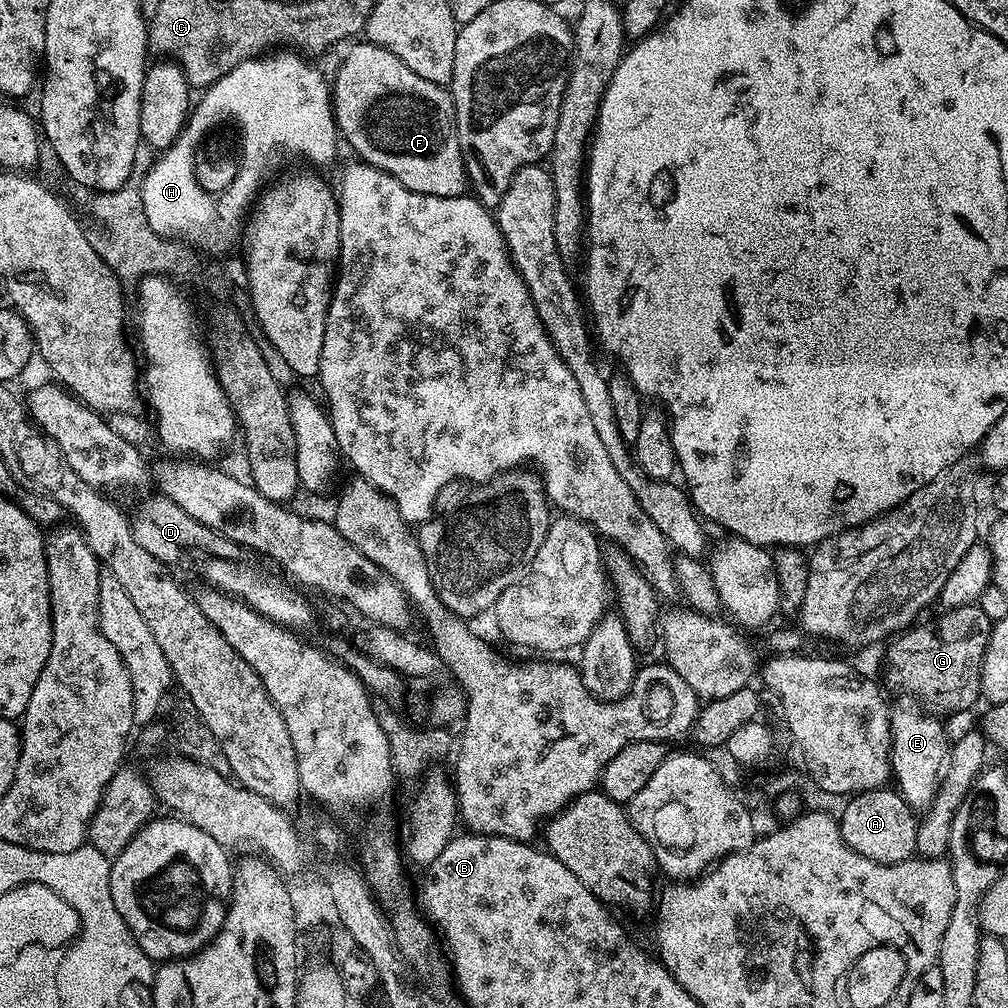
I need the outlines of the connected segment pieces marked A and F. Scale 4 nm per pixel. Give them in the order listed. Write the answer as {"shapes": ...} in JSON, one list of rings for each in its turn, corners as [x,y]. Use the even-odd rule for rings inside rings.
{"shapes":[[[[885,786],[869,792],[857,792],[845,804],[848,805],[845,806],[844,813],[839,813],[838,819],[840,833],[850,850],[879,864],[897,864],[913,859],[918,816],[899,791]]],[[[361,42],[344,56],[336,68],[336,81],[330,84],[332,115],[336,118],[339,135],[357,152],[359,159],[373,164],[378,170],[398,178],[402,186],[418,194],[459,196],[466,188],[464,155],[456,137],[452,111],[452,94],[447,87],[418,78],[402,58],[394,58],[390,50],[377,44]]]]}

